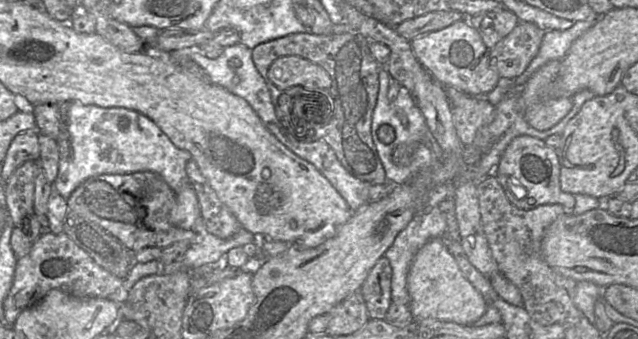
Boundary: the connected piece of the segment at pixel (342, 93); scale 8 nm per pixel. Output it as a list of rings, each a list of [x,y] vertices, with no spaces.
[[[305,32],[287,35],[285,37],[261,43],[253,48],[252,60],[271,93],[272,104],[275,111],[281,111],[279,98],[281,97],[282,92],[270,82],[268,78],[268,70],[270,65],[277,58],[291,55],[300,56],[309,60],[319,65],[327,72],[331,79],[331,98],[334,103],[332,116],[327,124],[315,124],[308,122],[304,126],[297,126],[295,128],[296,135],[293,138],[297,138],[298,142],[324,141],[333,150],[341,165],[354,177],[371,184],[384,184],[387,182],[385,170],[378,156],[371,135],[372,114],[376,106],[379,90],[379,63],[370,52],[369,40],[356,32],[326,35],[315,35],[310,32]]]

